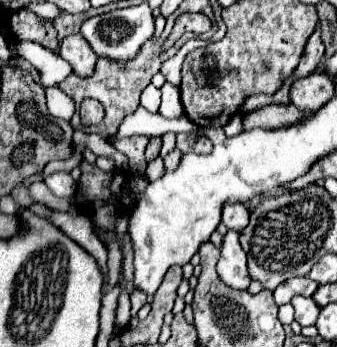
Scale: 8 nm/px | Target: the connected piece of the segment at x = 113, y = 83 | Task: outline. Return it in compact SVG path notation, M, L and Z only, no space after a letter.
M144 45L140 49L140 55L128 63L114 63L106 57L98 57L98 63L96 63L96 71L92 77L78 77L78 75L70 75L68 79L64 79L64 83L60 83L58 87L70 95L74 99L76 105L82 103L82 99L86 97L92 97L92 99L98 99L102 105L104 105L104 111L106 111L106 117L100 125L94 125L94 127L80 127L78 125L78 119L74 117L72 119L72 125L74 129L82 129L82 131L88 131L88 133L98 133L102 135L104 139L108 139L112 133L116 133L118 125L122 123L122 119L130 113L136 111L138 103L140 103L140 93L142 89L150 83L152 75L158 71L158 67L152 63L152 47L150 45Z

